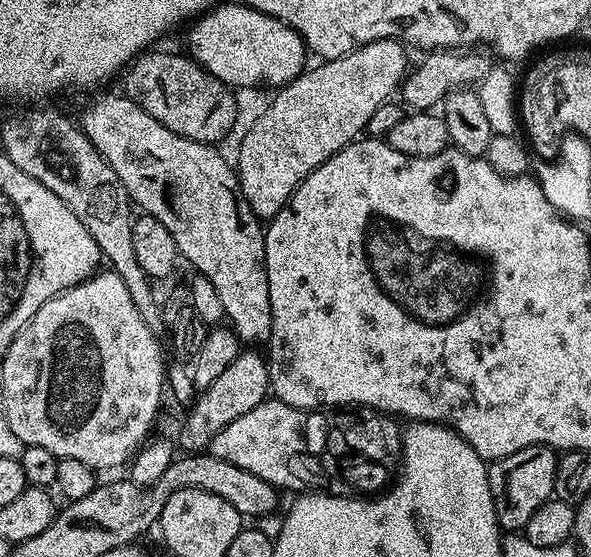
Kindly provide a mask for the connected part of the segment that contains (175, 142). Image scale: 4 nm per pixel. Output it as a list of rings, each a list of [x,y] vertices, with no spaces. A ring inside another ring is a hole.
[[[107,92],[104,96],[99,96],[96,100],[91,100],[84,106],[83,122],[81,121],[82,132],[91,140],[100,155],[107,160],[114,174],[117,174],[121,186],[124,187],[127,195],[130,197],[130,203],[134,205],[136,209],[143,208],[139,210],[142,210],[146,215],[152,216],[157,222],[161,222],[161,226],[165,226],[165,230],[169,230],[169,234],[173,234],[176,253],[178,253],[182,259],[184,256],[184,258],[195,267],[194,271],[198,273],[198,275],[209,278],[209,282],[213,282],[213,287],[217,290],[217,298],[221,298],[221,306],[223,307],[226,323],[229,325],[231,331],[234,332],[236,338],[247,346],[259,346],[255,344],[261,343],[262,340],[263,343],[270,341],[271,303],[269,302],[267,268],[263,265],[263,259],[265,258],[265,242],[263,241],[265,228],[259,217],[253,215],[251,208],[241,199],[239,178],[232,161],[230,164],[230,162],[218,152],[220,149],[214,144],[202,144],[196,140],[185,138],[181,134],[173,134],[173,130],[169,130],[169,126],[161,126],[161,122],[157,122],[157,118],[153,118],[153,114],[141,110],[141,106],[137,106],[137,102],[133,102],[126,94],[118,95],[119,96],[114,96],[113,93]]]

